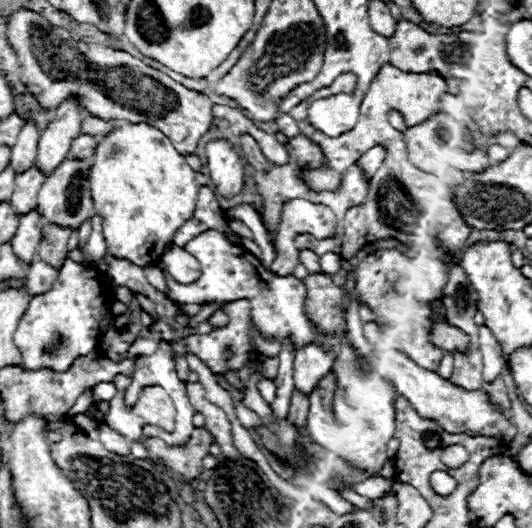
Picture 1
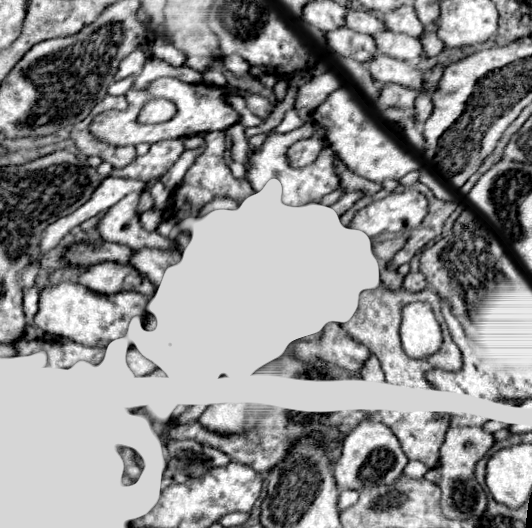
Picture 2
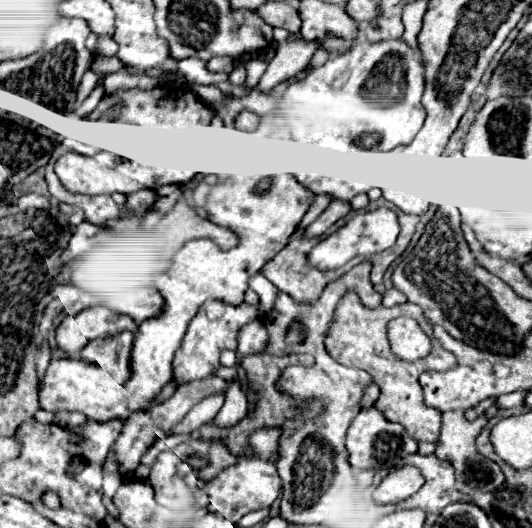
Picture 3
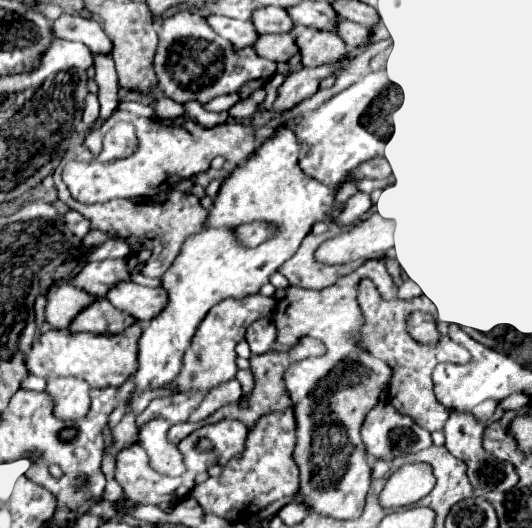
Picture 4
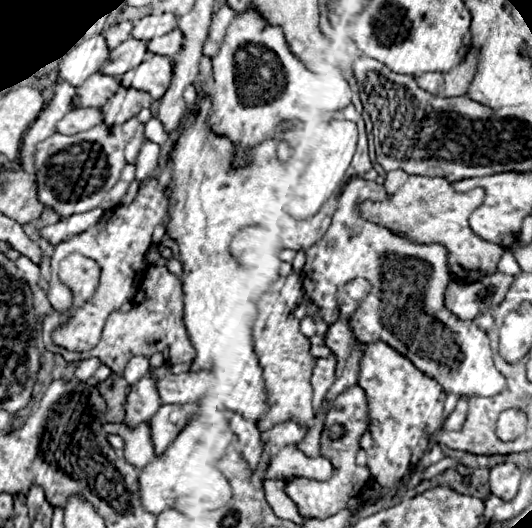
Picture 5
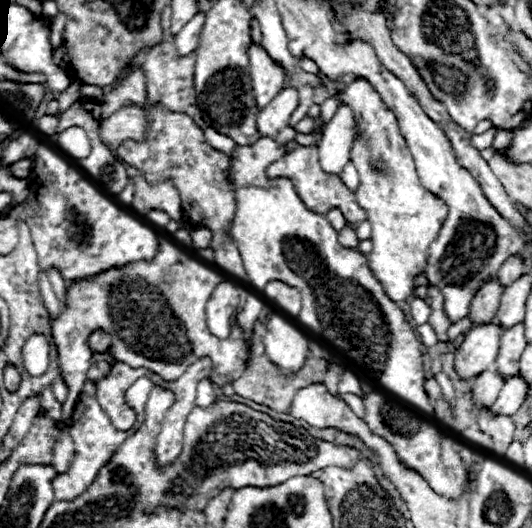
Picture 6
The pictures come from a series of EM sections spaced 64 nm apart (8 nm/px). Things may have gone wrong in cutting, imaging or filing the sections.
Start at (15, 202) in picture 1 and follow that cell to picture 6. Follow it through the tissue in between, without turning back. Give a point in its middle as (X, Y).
(513, 341)

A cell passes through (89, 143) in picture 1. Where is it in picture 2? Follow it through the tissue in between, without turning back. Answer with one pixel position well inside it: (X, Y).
(392, 95)

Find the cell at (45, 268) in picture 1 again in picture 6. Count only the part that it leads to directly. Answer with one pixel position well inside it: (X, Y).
(508, 272)

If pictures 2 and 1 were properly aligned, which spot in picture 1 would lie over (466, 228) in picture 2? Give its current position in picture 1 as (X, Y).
(231, 91)

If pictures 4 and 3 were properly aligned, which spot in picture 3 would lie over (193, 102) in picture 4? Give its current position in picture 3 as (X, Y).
(190, 63)

